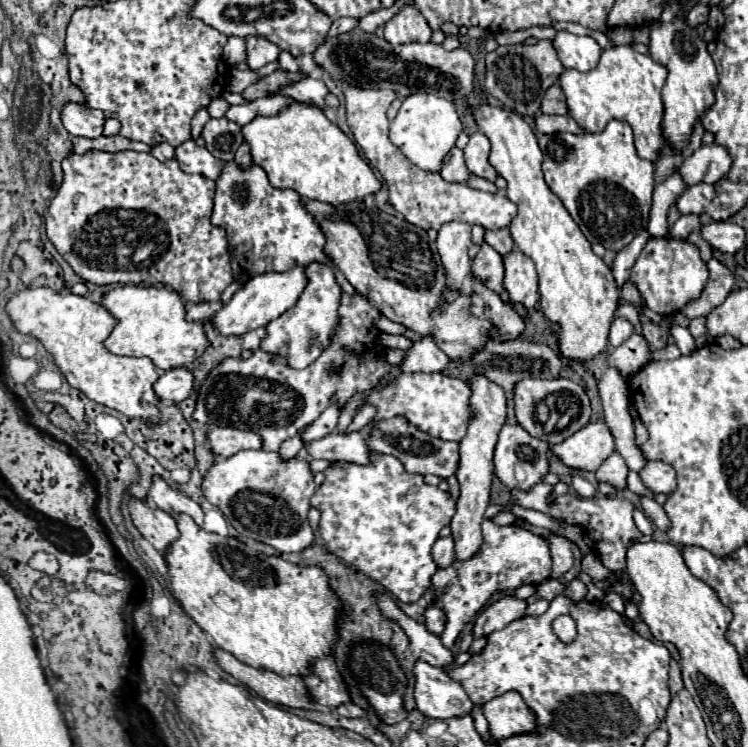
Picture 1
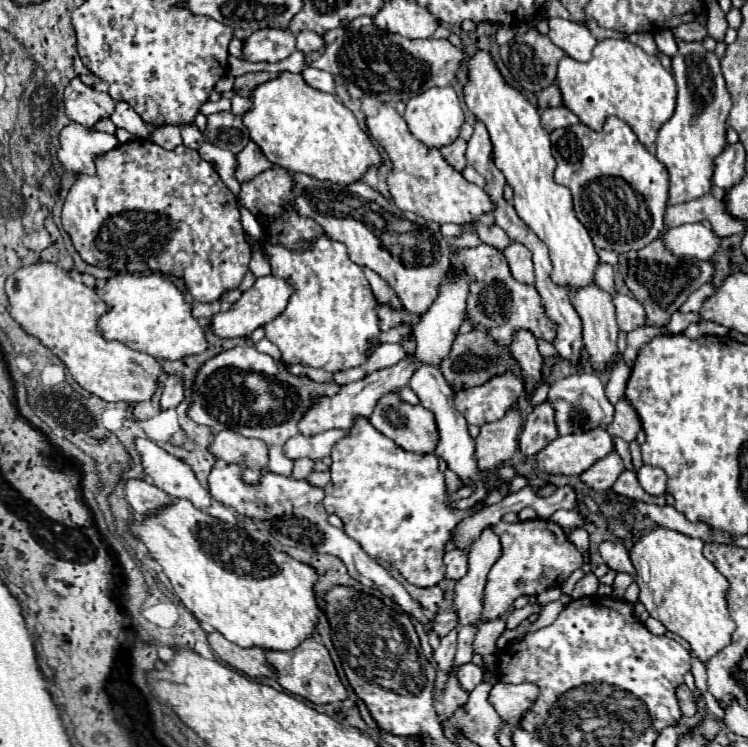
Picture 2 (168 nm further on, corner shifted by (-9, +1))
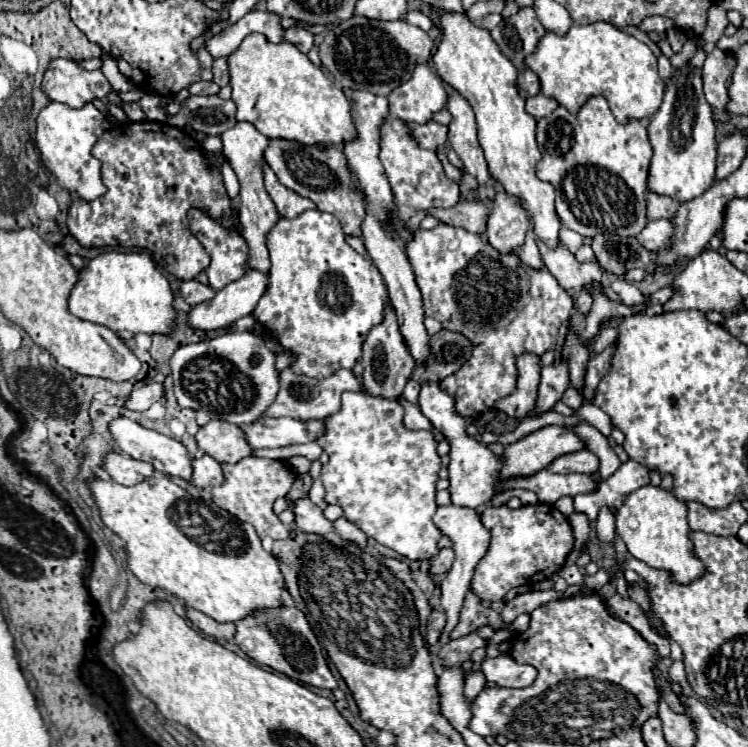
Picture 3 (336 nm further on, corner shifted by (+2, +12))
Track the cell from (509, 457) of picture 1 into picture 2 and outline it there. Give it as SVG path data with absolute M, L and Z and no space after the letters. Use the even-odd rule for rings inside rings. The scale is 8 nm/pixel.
M541 403L527 415L527 421L519 433L519 451L527 457L535 457L553 439L557 439L553 409L549 403Z

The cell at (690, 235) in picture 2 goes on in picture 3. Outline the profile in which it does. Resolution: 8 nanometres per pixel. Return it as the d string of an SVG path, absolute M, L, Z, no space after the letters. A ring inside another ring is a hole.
M650 220L636 236L636 240L640 240L640 244L648 250L656 250L668 246L672 234L674 234L674 224L670 220Z

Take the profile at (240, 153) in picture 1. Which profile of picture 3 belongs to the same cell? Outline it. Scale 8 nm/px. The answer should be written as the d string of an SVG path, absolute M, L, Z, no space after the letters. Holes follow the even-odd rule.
M236 122L234 128L230 128L228 132L222 134L222 142L224 142L224 154L230 162L230 166L234 168L234 172L240 178L240 206L238 206L238 214L240 214L240 226L242 226L242 236L248 242L248 266L252 270L264 272L268 274L270 268L270 260L268 260L268 248L264 244L268 232L272 230L272 226L276 224L276 220L280 220L276 206L272 202L272 198L268 196L268 192L264 190L264 182L262 182L262 168L260 168L260 160L264 154L264 148L268 146L268 138L260 136L260 132L256 132L254 124L248 122Z

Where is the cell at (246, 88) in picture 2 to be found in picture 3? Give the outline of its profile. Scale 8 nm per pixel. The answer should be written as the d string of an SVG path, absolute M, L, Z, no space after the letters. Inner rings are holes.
M216 58L214 66L212 66L212 72L214 72L214 82L218 86L228 86L228 64L226 64L226 58Z

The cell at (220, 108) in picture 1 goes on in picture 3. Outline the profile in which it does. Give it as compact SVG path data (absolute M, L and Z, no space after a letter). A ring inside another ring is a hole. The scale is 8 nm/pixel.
M198 80L194 82L190 88L190 94L202 94L202 96L208 96L208 94L218 94L218 86L214 82L204 82L204 80Z

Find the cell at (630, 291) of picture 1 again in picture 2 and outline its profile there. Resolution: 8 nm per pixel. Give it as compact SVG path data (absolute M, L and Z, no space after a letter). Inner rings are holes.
M659 237L639 251L621 253L619 271L621 271L627 287L635 295L635 299L639 303L643 303L643 307L645 307L645 313L647 313L645 325L647 327L665 327L669 317L675 311L679 311L679 307L685 303L685 299L693 291L697 291L701 285L705 285L713 279L715 265L711 261L671 255L671 251L667 251L667 245Z

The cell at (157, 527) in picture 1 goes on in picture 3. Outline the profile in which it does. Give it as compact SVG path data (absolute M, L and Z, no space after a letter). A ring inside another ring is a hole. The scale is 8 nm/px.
M108 452L104 456L104 470L112 476L112 480L124 486L134 486L154 474L152 464L142 460L132 460L130 456L120 452Z

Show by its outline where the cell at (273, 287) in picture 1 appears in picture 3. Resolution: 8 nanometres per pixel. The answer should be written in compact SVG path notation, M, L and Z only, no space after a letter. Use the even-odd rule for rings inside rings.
M248 270L242 278L230 282L220 292L216 292L216 296L212 300L194 306L188 312L188 326L196 328L196 330L218 330L218 328L232 326L238 318L252 314L260 296L266 292L266 286L268 286L268 276L266 274L262 274L258 270Z

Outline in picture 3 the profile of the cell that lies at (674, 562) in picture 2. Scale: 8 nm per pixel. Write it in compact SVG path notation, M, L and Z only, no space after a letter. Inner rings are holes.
M648 484L628 496L624 506L616 514L616 528L628 552L634 558L646 562L652 568L670 570L676 582L688 584L704 574L704 566L692 552L692 542L688 538L690 526L686 514L686 502L678 500L674 496L674 490L664 490L660 486Z

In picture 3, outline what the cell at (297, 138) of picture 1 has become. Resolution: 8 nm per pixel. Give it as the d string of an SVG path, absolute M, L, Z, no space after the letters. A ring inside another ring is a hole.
M260 34L246 36L240 48L228 56L228 68L232 100L238 108L236 118L254 124L264 136L302 144L344 144L356 138L350 100L294 44L286 40L272 44Z

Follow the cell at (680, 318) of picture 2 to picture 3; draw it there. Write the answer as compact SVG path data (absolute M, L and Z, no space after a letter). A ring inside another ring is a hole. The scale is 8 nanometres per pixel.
M622 278L616 280L616 282L612 282L612 290L620 296L620 300L622 300L626 306L636 306L636 304L640 304L640 302L648 302L648 298L642 296L636 286L632 286L630 282L626 282L626 280L622 280Z

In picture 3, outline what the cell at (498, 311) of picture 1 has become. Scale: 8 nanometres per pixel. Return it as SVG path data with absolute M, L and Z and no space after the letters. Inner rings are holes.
M524 354L518 356L518 384L516 392L512 396L506 396L496 402L496 408L516 420L530 418L530 412L536 406L538 396L538 384L540 384L540 358L536 354Z

